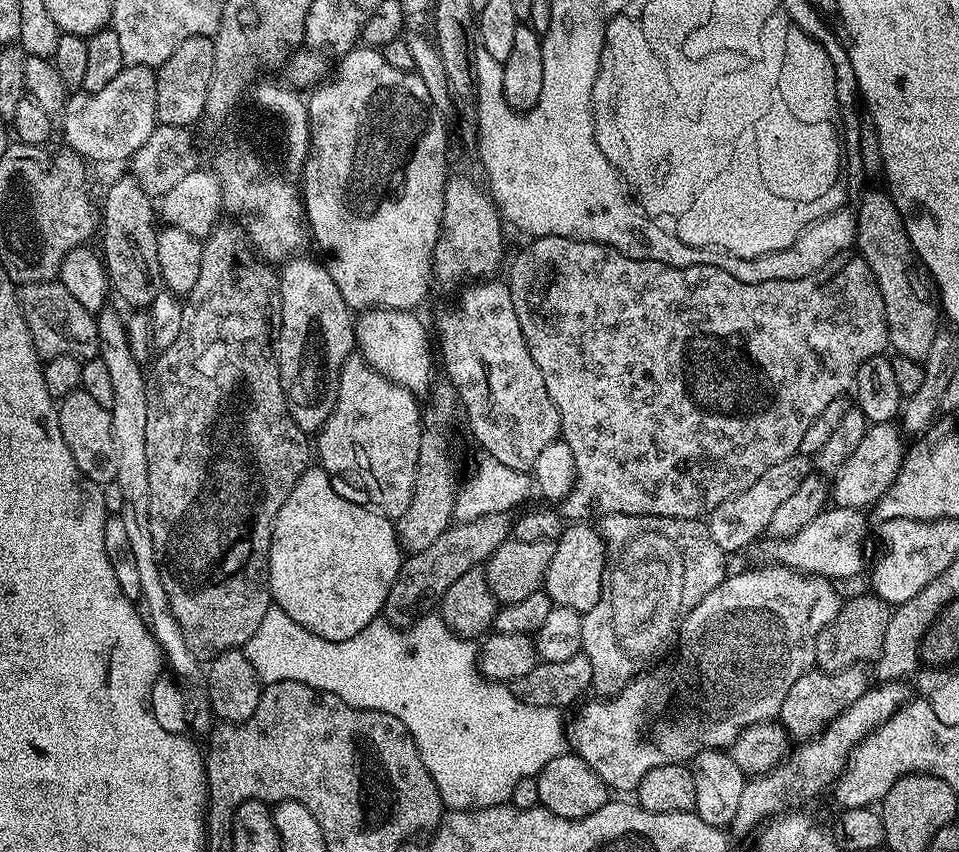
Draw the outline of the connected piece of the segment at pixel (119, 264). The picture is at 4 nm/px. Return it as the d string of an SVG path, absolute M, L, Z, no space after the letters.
M124 174L121 180L116 180L108 188L104 196L104 214L102 210L102 228L104 224L104 248L102 255L108 268L108 283L111 291L120 295L124 304L129 304L132 310L147 310L158 298L164 288L162 270L158 270L158 212L154 207L153 197L147 196L138 186L131 174Z

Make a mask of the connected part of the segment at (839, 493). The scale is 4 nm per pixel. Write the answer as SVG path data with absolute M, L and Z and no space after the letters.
M895 423L871 425L867 434L862 438L862 442L858 442L854 454L850 454L850 458L846 458L846 466L842 466L842 470L836 473L834 487L830 492L831 499L839 507L861 510L867 509L869 506L875 505L877 500L881 500L888 493L888 488L900 472L904 461L906 443L904 444L903 438L905 439L901 429Z

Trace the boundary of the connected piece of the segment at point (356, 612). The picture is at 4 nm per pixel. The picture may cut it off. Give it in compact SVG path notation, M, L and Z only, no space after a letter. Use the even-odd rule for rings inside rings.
M310 466L302 474L302 478L298 478L294 490L290 490L290 498L286 498L286 502L282 502L282 510L278 510L274 530L272 531L272 545L268 555L268 586L272 590L275 607L286 610L286 614L290 614L290 618L294 618L294 622L298 622L298 626L310 630L310 634L318 634L318 638L326 638L330 642L342 642L354 638L354 634L358 634L372 620L377 619L383 613L384 603L390 594L390 586L394 586L394 578L398 578L398 570L402 563L402 549L400 538L396 534L396 525L393 521L389 520L383 512L369 506L367 503L364 503L365 505L355 504L354 501L347 500L332 485L332 480L333 477L325 472L323 468Z

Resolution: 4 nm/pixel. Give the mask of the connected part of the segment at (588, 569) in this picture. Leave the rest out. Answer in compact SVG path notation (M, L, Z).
M572 522L565 527L564 533L554 542L554 558L550 558L542 585L553 605L572 607L581 614L589 612L594 602L598 602L606 567L604 537L592 526L588 522Z

